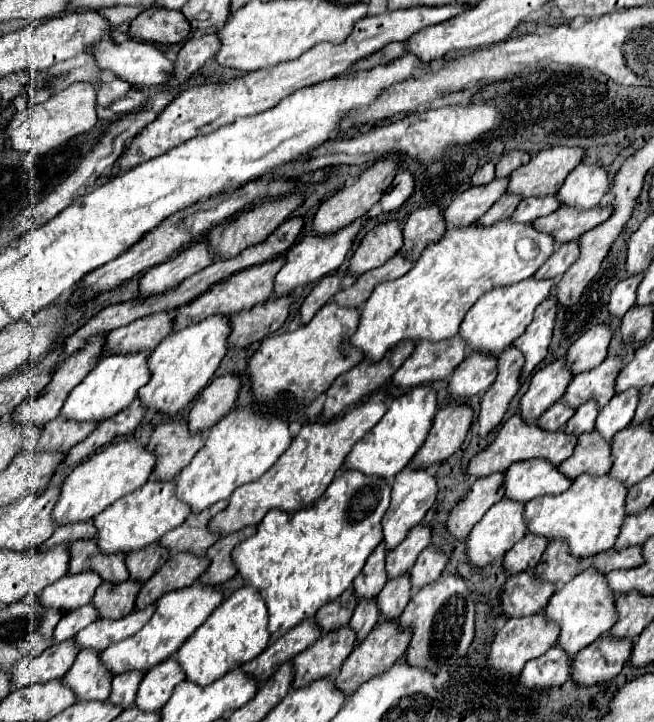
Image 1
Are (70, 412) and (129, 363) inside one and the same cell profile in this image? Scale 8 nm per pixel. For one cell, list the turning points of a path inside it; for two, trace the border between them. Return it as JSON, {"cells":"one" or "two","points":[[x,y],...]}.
{"cells":"one","points":[[80,411],[101,399]]}

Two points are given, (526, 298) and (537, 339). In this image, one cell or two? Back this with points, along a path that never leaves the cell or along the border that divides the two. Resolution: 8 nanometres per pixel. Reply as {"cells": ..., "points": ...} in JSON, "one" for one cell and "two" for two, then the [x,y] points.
{"cells":"two","points":[[513,345],[513,342],[525,333],[529,324],[533,321],[537,306],[543,300],[546,300],[547,296],[553,294]]}

